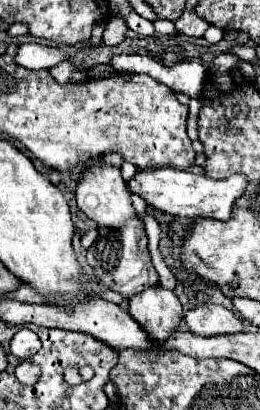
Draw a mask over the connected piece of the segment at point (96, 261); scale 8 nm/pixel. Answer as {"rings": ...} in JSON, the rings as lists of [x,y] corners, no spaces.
{"rings":[[[142,218],[128,220],[122,228],[98,228],[98,238],[88,250],[88,264],[94,270],[94,276],[102,286],[120,292],[124,298],[132,298],[142,290],[156,286],[160,282],[158,272],[150,262],[148,252],[148,236],[144,230]]]}

